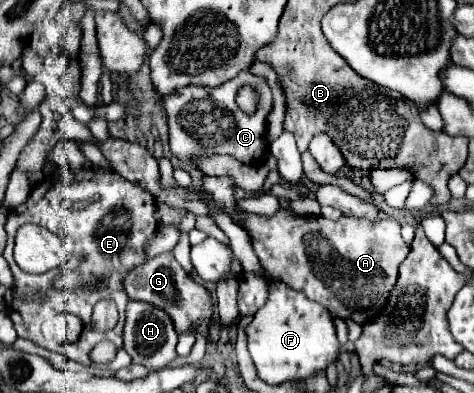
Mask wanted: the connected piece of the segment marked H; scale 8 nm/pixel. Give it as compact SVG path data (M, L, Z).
M140 300L128 302L126 324L124 324L124 350L132 356L134 364L164 368L168 362L176 358L176 344L178 344L178 334L174 330L174 322L164 310Z

